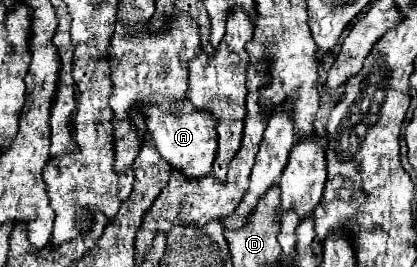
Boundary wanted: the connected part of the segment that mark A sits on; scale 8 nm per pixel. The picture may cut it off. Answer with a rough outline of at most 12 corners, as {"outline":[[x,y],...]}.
{"outline":[[185,98],[149,106],[155,148],[187,178],[213,170],[217,118]]}

